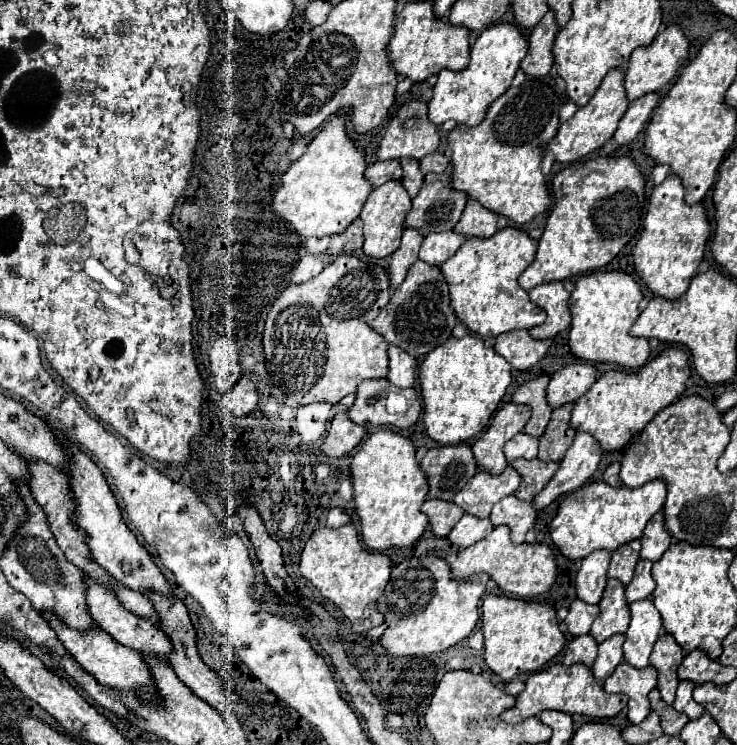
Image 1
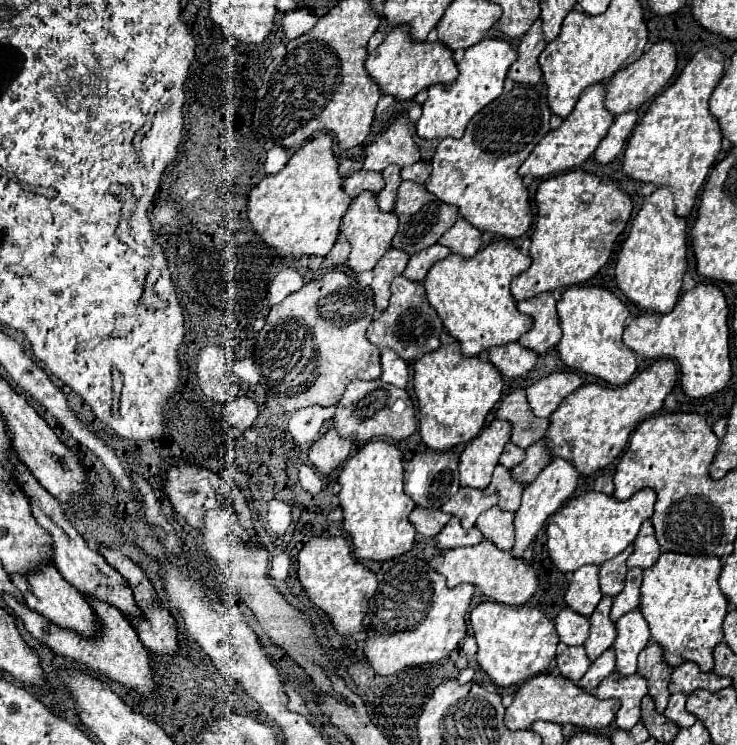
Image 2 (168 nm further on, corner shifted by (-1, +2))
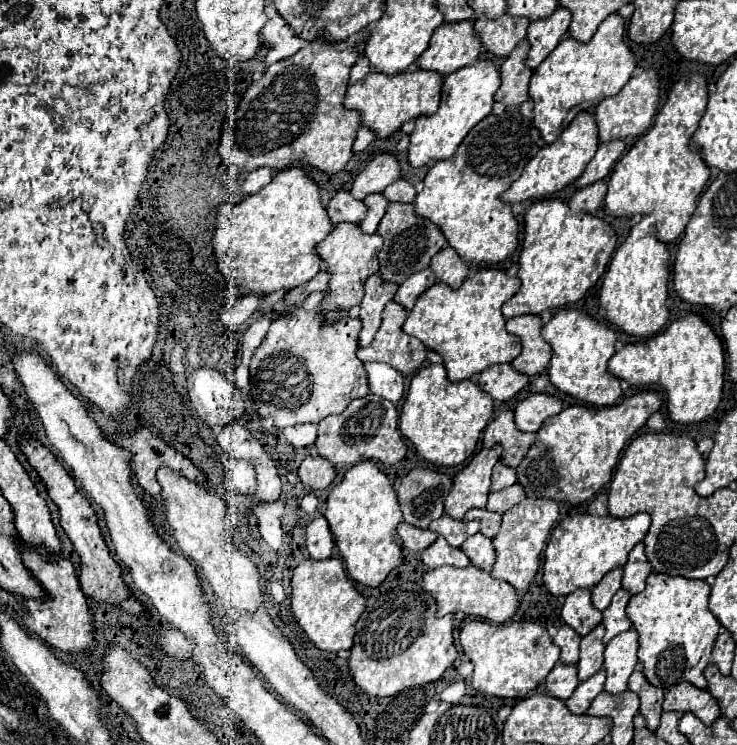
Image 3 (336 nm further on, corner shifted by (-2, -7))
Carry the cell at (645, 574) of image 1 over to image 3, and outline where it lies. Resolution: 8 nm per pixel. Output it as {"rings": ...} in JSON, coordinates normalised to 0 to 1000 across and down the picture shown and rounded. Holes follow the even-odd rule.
{"rings":[[[839,792],[830,803],[830,811],[817,821],[820,830],[817,830],[817,838],[822,840],[822,851],[820,851],[820,864],[833,856],[836,851],[847,848],[847,846],[855,846],[858,835],[849,824],[849,813],[852,813],[852,805],[858,803],[858,797],[852,792]]]}

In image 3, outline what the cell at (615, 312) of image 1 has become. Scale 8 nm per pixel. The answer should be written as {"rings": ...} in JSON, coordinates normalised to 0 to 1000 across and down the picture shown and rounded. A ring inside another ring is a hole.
{"rings":[[[763,413],[744,435],[738,435],[735,451],[749,462],[752,475],[744,502],[746,513],[760,526],[768,526],[787,540],[806,545],[828,545],[841,534],[841,507],[825,499],[825,483],[836,470],[836,446],[830,443],[830,438],[811,432],[787,416]]]}

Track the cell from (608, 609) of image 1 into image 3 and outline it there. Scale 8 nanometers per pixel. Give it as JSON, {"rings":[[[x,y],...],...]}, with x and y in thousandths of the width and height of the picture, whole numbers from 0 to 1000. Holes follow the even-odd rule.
{"rings":[[[811,838],[803,848],[798,848],[787,862],[787,886],[784,886],[784,910],[798,913],[806,907],[820,891],[820,838]]]}

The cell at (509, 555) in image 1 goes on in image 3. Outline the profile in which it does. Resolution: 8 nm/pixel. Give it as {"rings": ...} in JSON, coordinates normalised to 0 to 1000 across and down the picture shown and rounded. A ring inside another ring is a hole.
{"rings":[[[643,757],[632,762],[619,762],[619,760],[597,760],[589,765],[581,765],[575,770],[573,781],[575,792],[581,792],[592,808],[594,808],[594,824],[611,824],[611,821],[632,821],[632,824],[646,824],[668,835],[687,835],[697,827],[697,821],[706,813],[706,800],[695,789],[695,784],[670,776],[665,768],[646,762]]]}

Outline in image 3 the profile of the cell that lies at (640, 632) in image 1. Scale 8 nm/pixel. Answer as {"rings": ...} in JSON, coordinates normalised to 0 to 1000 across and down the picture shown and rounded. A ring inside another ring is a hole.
{"rings":[[[849,846],[822,864],[820,899],[825,905],[820,926],[844,932],[852,923],[852,910],[866,891],[866,848]]]}

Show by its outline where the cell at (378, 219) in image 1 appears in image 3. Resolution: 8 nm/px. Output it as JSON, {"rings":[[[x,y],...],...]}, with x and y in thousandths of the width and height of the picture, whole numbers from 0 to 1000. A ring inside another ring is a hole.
{"rings":[[[464,298],[456,301],[448,317],[434,325],[431,341],[445,354],[445,362],[450,365],[450,379],[445,381],[445,397],[437,403],[437,416],[456,416],[456,413],[478,413],[488,408],[488,400],[494,397],[494,379],[499,370],[513,365],[513,338],[518,333],[516,314],[497,314],[491,306],[480,298]]]}

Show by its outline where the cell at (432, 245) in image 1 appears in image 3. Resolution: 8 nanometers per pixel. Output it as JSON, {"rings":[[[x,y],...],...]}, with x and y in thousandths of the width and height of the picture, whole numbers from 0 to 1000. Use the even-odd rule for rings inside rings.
{"rings":[[[575,360],[564,368],[559,368],[554,376],[548,376],[535,397],[537,405],[543,405],[551,416],[556,416],[564,405],[564,400],[578,389],[583,387],[586,381],[592,381],[592,368],[586,368],[586,360]]]}

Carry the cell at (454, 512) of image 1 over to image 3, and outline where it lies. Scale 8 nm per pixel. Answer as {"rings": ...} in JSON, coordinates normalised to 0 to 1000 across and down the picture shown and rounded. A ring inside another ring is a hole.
{"rings":[[[545,701],[540,706],[540,719],[545,722],[548,736],[556,738],[556,741],[573,741],[583,730],[589,730],[592,722],[594,722],[594,717],[589,717],[586,711],[581,711],[581,709],[573,711],[573,709],[564,709],[564,706],[551,703],[551,701]]]}

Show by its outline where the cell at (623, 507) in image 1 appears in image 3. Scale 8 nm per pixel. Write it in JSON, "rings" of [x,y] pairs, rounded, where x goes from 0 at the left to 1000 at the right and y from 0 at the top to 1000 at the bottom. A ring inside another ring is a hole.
{"rings":[[[866,687],[852,695],[833,693],[803,693],[803,690],[776,690],[765,695],[746,717],[746,728],[738,741],[738,784],[746,797],[768,800],[784,789],[803,789],[814,776],[852,752],[852,741],[874,725],[882,709],[882,693]]]}

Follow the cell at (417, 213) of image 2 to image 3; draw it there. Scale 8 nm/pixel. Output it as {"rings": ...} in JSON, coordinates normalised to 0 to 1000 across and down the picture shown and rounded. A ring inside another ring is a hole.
{"rings":[[[529,271],[526,282],[510,309],[521,319],[521,330],[513,341],[516,349],[516,368],[524,379],[545,381],[559,368],[575,362],[583,357],[583,349],[592,338],[605,333],[605,319],[597,306],[592,306],[589,298],[583,298],[575,290],[567,290],[562,285],[562,274],[545,274],[545,271]]]}

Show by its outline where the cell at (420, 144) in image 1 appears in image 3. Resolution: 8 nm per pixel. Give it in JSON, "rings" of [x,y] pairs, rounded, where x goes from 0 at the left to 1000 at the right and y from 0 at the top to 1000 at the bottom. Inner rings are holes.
{"rings":[[[510,207],[497,226],[483,236],[478,260],[494,268],[505,258],[518,258],[526,247],[543,242],[543,220],[537,207]]]}

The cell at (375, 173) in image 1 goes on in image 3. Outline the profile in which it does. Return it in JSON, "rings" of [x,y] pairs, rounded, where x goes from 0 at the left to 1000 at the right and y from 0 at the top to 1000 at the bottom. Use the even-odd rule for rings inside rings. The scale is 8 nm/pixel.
{"rings":[[[459,258],[445,274],[445,287],[453,301],[488,298],[497,285],[497,274],[491,268],[483,268],[475,258]]]}

